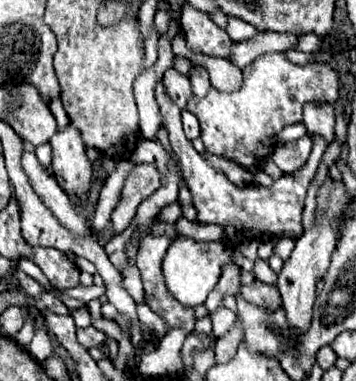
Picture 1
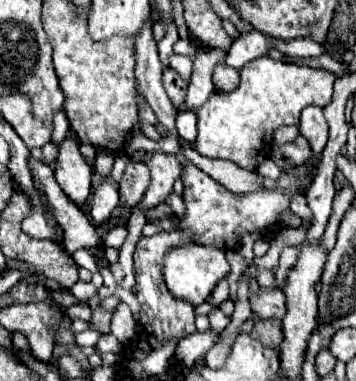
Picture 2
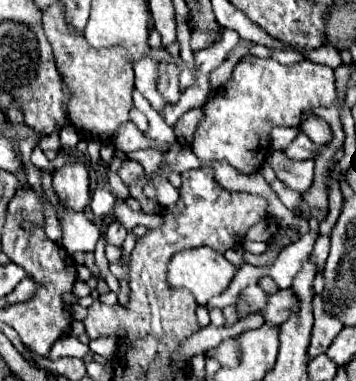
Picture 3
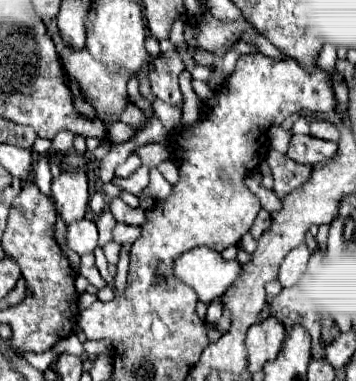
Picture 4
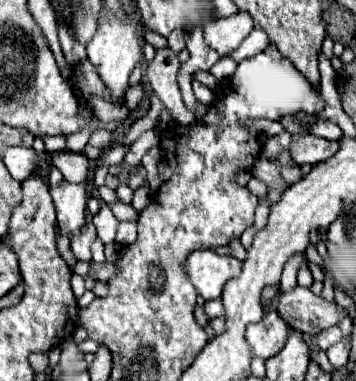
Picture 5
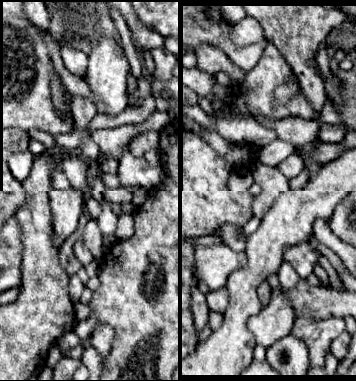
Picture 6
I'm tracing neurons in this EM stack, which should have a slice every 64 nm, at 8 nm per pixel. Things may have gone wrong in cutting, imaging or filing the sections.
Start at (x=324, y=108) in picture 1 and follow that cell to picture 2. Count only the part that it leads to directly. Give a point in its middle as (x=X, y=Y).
(x=314, y=126)

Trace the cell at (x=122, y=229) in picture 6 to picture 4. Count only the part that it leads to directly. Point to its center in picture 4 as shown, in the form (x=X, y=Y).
(x=124, y=234)

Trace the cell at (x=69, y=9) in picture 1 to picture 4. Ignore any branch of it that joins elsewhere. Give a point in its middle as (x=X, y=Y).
(x=97, y=94)

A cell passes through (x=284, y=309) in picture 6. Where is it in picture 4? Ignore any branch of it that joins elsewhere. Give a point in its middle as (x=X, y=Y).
(x=264, y=340)

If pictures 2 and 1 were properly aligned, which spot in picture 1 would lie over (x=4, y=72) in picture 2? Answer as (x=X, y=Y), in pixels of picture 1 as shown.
(x=6, y=70)

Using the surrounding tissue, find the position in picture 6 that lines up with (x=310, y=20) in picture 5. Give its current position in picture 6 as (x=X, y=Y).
(x=312, y=31)

